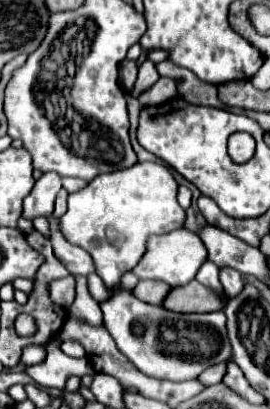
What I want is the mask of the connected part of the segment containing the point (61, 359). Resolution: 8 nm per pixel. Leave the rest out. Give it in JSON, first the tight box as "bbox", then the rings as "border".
{"bbox":[24,346,94,391],"border":[[[48,346],[48,358],[42,364],[26,366],[24,372],[36,384],[58,388],[61,391],[65,389],[68,376],[72,376],[72,374],[74,376],[94,374],[94,370],[90,370],[90,364],[86,362],[86,358],[82,358],[82,360],[68,358],[66,354],[62,354],[62,350],[58,346]]]}

